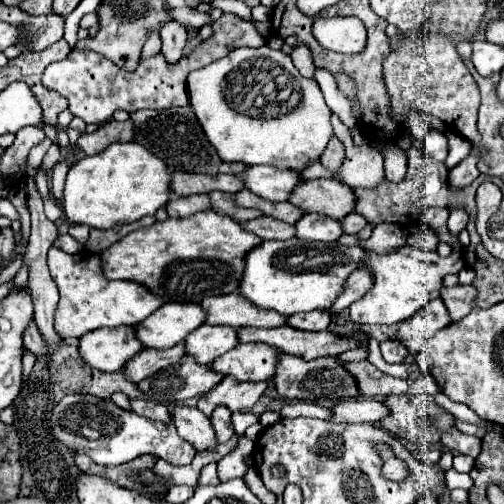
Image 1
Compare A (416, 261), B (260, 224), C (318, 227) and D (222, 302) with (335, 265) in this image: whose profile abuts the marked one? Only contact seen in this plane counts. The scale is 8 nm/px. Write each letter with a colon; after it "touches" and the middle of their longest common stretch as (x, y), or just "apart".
A: touches (363, 258)
B: touches (278, 239)
C: touches (314, 240)
D: touches (261, 306)

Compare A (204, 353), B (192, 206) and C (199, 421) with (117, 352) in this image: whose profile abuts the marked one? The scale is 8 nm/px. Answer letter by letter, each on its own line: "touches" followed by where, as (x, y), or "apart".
A: apart
B: apart
C: apart

